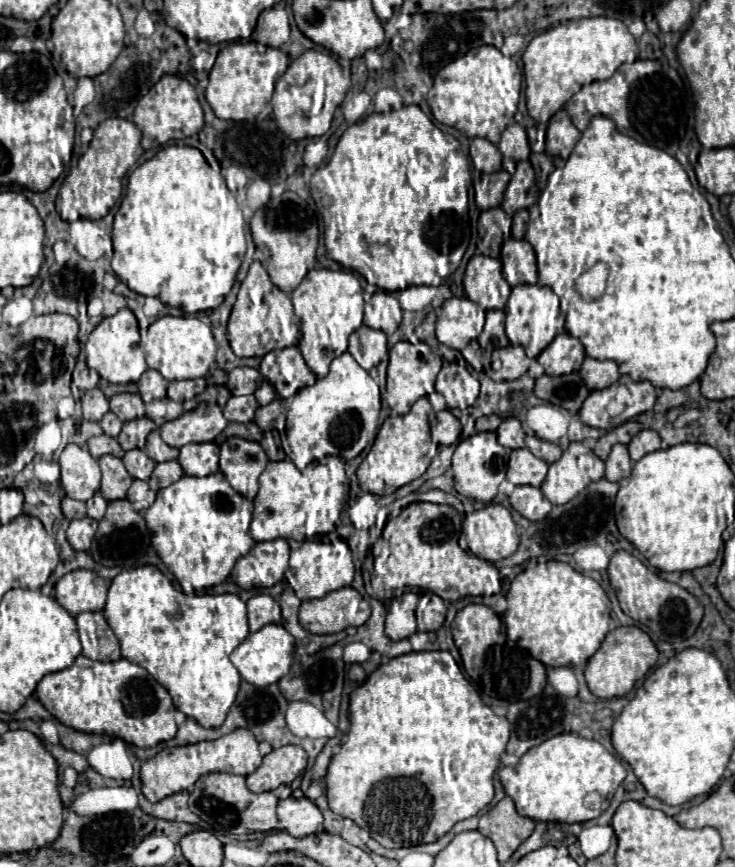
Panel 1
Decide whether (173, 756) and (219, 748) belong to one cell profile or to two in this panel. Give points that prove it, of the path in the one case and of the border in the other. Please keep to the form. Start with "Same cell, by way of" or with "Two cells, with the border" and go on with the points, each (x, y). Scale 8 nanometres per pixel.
Same cell, by way of (195, 770)

